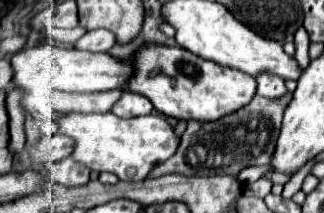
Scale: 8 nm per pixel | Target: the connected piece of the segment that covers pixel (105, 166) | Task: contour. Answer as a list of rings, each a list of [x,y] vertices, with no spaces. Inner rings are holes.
[[[67,112],[57,120],[59,132],[73,140],[71,158],[95,172],[113,172],[119,180],[137,182],[145,180],[155,164],[165,162],[177,150],[179,138],[175,136],[171,124],[155,114],[139,118],[119,118],[111,112]]]

